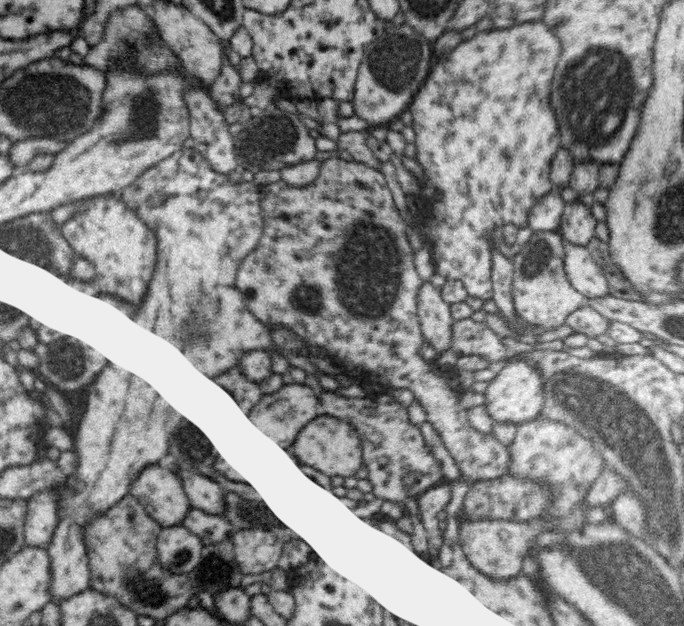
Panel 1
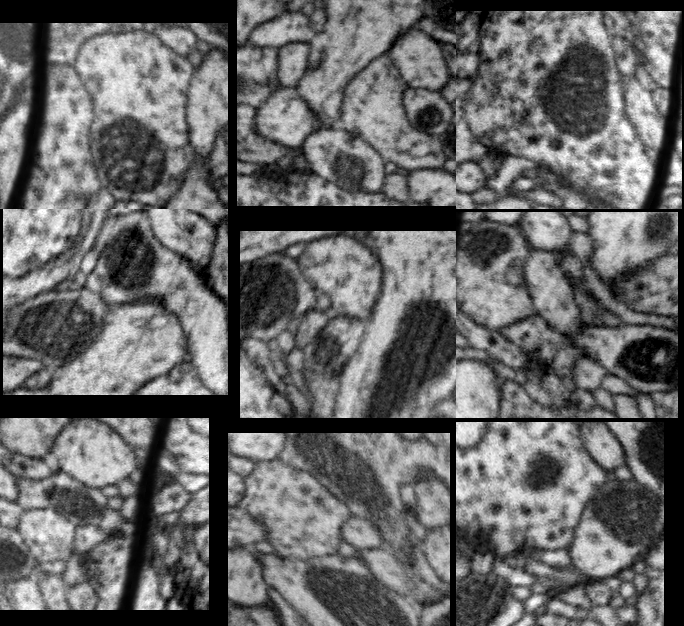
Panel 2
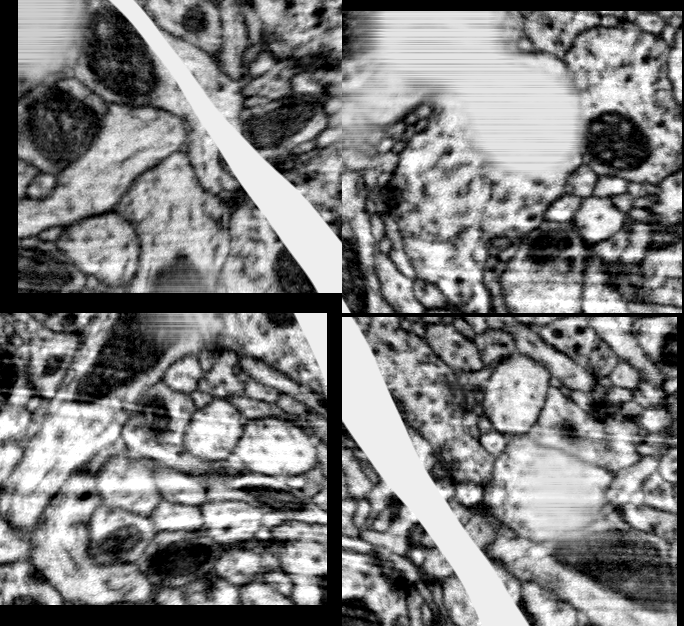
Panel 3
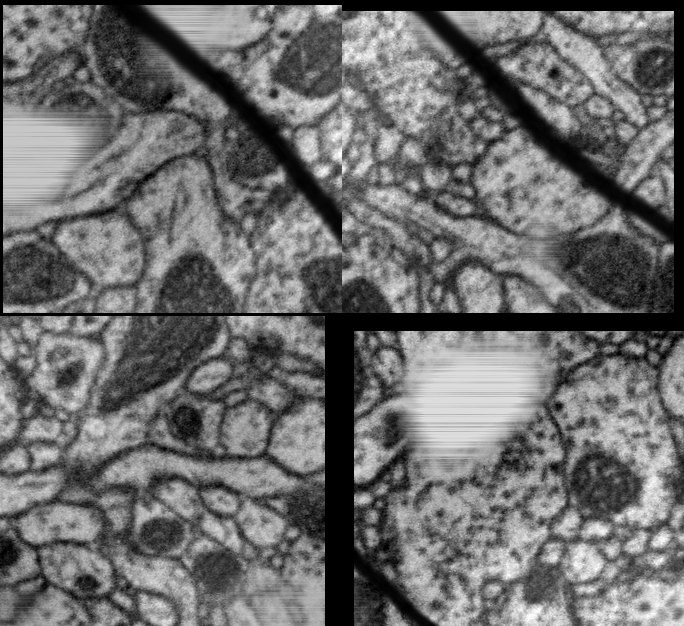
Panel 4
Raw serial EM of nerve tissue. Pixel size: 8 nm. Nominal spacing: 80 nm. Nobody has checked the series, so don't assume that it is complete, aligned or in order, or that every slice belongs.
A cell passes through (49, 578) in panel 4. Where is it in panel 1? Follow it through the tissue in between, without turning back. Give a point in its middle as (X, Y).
(91, 623)

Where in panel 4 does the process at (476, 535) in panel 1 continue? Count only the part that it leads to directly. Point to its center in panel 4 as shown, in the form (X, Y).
(481, 294)

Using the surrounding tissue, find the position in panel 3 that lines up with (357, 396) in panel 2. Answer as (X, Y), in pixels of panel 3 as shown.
(85, 365)

